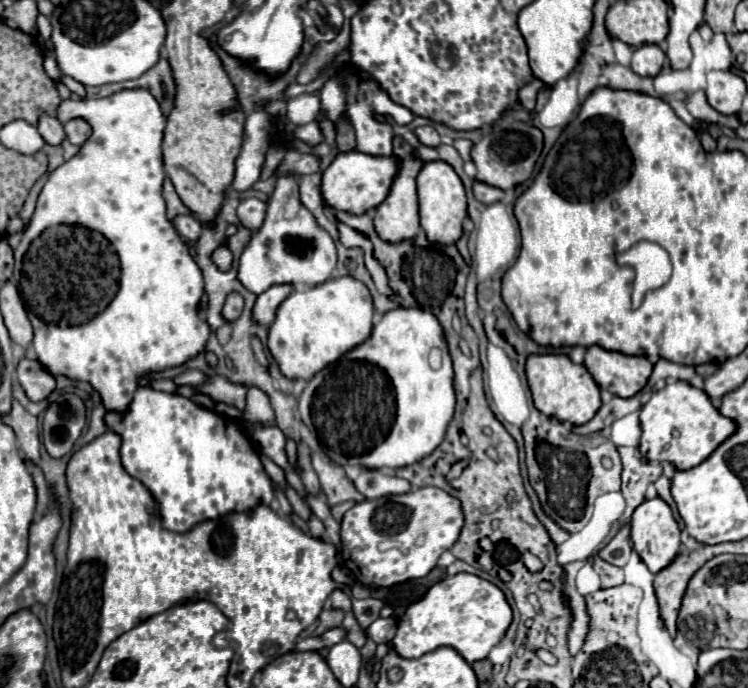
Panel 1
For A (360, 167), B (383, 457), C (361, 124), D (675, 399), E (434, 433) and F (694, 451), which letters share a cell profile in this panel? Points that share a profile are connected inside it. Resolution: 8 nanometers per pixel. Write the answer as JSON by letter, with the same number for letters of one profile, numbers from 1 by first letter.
{"A":1,"B":2,"C":3,"D":4,"E":2,"F":4}

